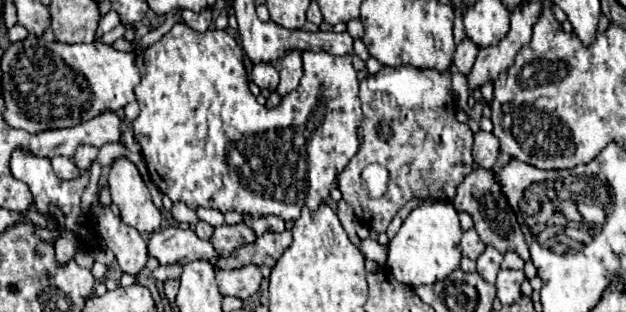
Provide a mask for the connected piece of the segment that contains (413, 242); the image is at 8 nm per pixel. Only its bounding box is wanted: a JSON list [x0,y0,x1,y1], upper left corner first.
[386,201,462,287]

